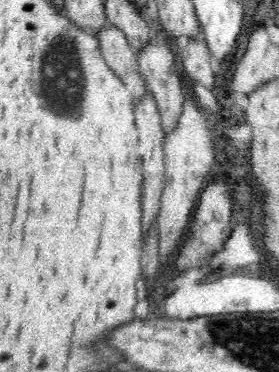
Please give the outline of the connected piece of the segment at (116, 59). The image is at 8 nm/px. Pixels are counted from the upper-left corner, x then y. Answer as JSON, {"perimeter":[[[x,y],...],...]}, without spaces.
{"perimeter":[[[108,22],[97,37],[108,69],[112,69],[127,86],[135,104],[146,94],[146,83],[140,74],[137,50],[128,44],[126,34],[122,30],[112,27]]]}

